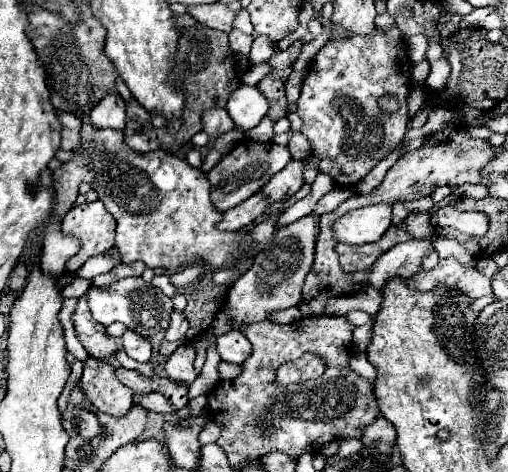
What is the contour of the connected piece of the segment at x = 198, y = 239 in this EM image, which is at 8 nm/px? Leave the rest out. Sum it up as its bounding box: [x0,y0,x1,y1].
[41,118,247,276]

